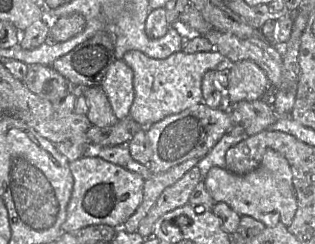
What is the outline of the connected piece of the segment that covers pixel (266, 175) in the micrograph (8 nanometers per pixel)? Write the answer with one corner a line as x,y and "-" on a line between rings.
268,149
260,165
247,174
238,175
226,168
214,166
205,176
204,183
215,203
224,202
240,216
251,216
264,223
266,227
274,227
277,224
288,227
297,210
290,165
281,153
273,149

